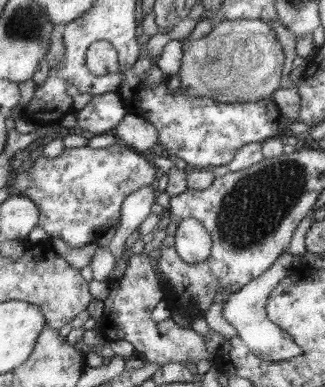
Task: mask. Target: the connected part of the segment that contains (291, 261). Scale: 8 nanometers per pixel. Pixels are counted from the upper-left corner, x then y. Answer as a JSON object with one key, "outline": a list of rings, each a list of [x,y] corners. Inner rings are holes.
{"outline":[[[281,254],[270,270],[245,284],[241,290],[231,294],[224,302],[223,318],[235,327],[238,332],[237,339],[245,342],[250,351],[255,353],[255,356],[261,357],[262,360],[279,363],[300,356],[302,353],[302,348],[293,340],[292,336],[267,318],[267,308],[265,308],[270,293],[281,282],[281,279],[289,276],[293,268],[300,264],[301,258],[302,255]]]}

